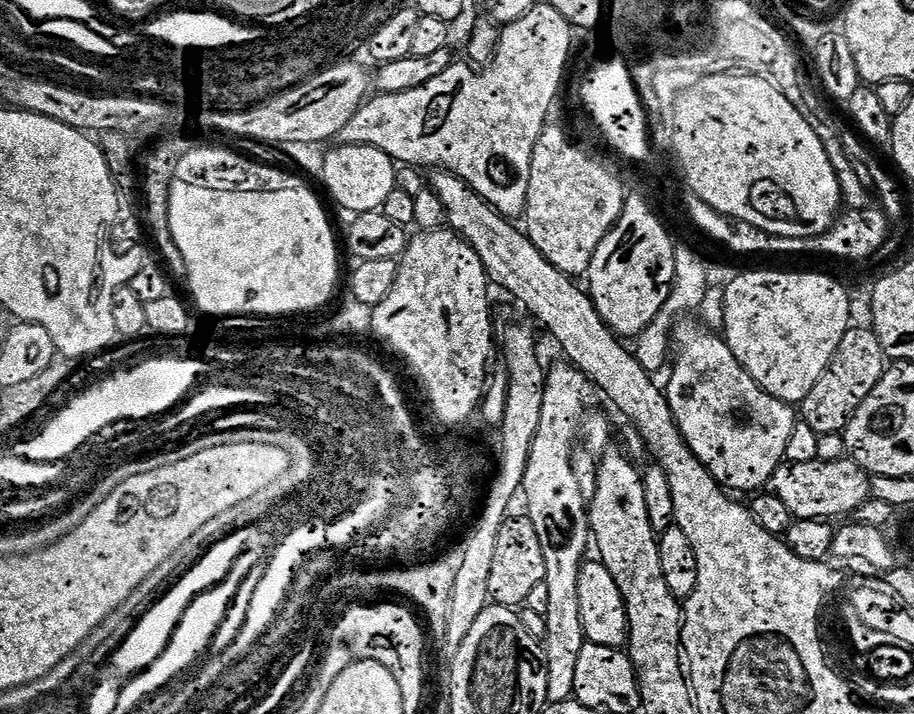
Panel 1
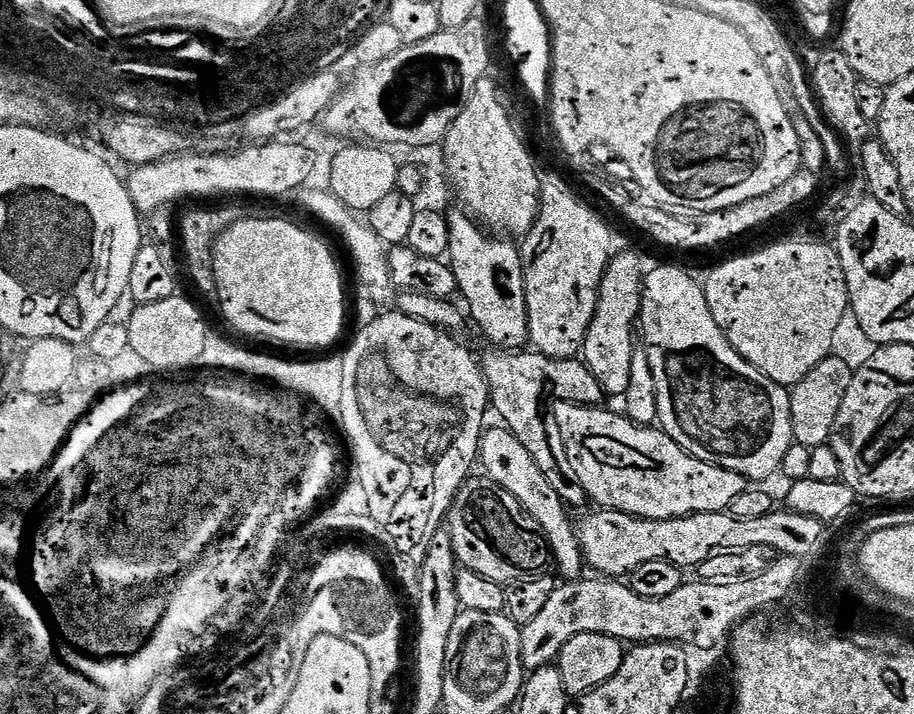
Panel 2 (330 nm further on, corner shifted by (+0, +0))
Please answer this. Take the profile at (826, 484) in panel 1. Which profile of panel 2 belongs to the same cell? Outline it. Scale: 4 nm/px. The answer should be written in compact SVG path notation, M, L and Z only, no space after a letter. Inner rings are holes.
M560 402L555 406L554 432L563 459L566 464L568 459L567 467L570 472L572 467L571 475L584 489L585 497L601 509L625 512L627 516L638 516L642 520L673 520L679 516L729 511L735 500L750 488L750 482L742 474L694 458L659 427L636 424L627 415L620 413L619 416L616 412L607 412L604 408L596 408L600 406L589 406L584 402Z

